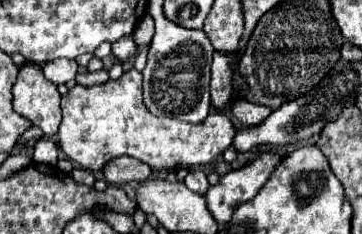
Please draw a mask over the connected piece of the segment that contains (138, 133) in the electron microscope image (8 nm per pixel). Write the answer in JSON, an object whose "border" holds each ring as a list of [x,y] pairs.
{"border":[[[129,69],[119,79],[109,79],[97,87],[77,85],[77,89],[69,89],[69,93],[63,95],[59,149],[67,155],[68,160],[59,160],[56,165],[58,169],[69,174],[73,161],[87,171],[101,171],[111,159],[129,155],[149,163],[153,173],[159,175],[161,171],[173,171],[179,165],[207,165],[233,143],[237,129],[225,113],[211,113],[203,123],[197,125],[189,125],[173,117],[155,117],[149,113],[149,109],[143,105],[141,81],[143,75],[137,69]]]}

